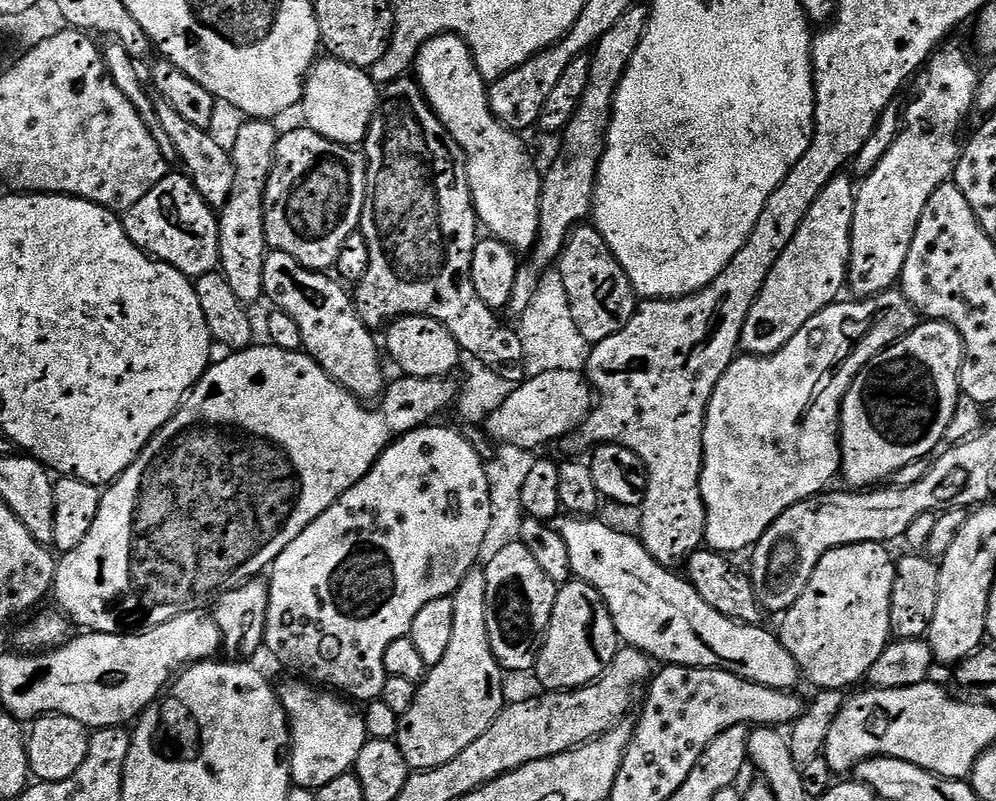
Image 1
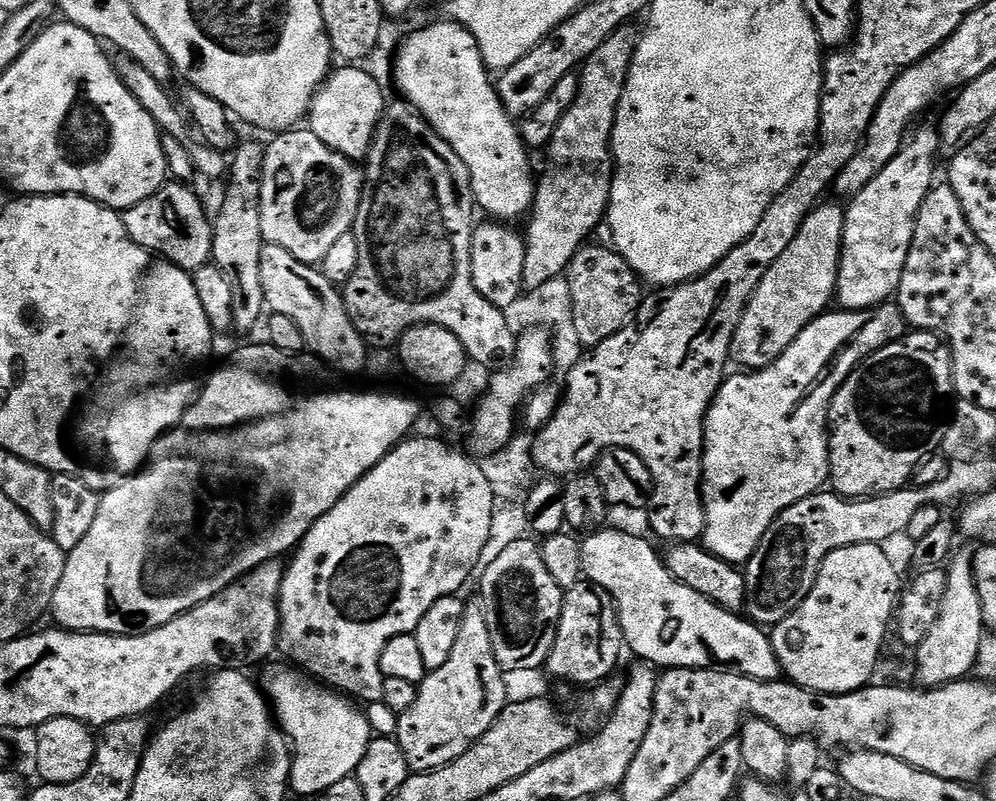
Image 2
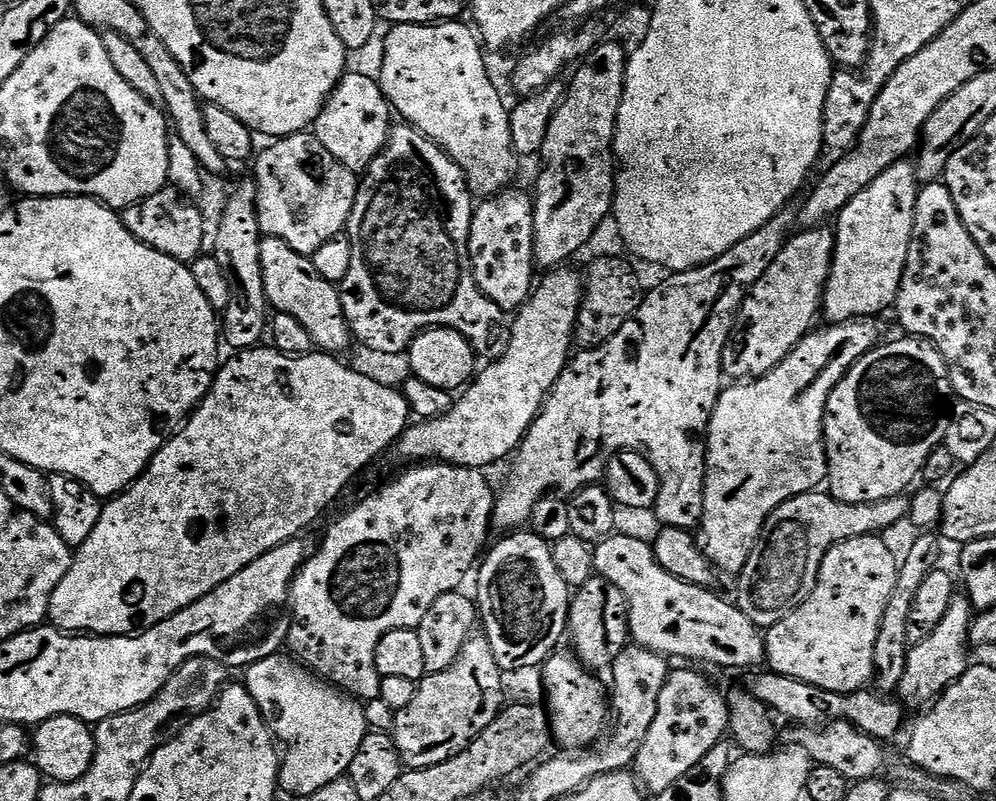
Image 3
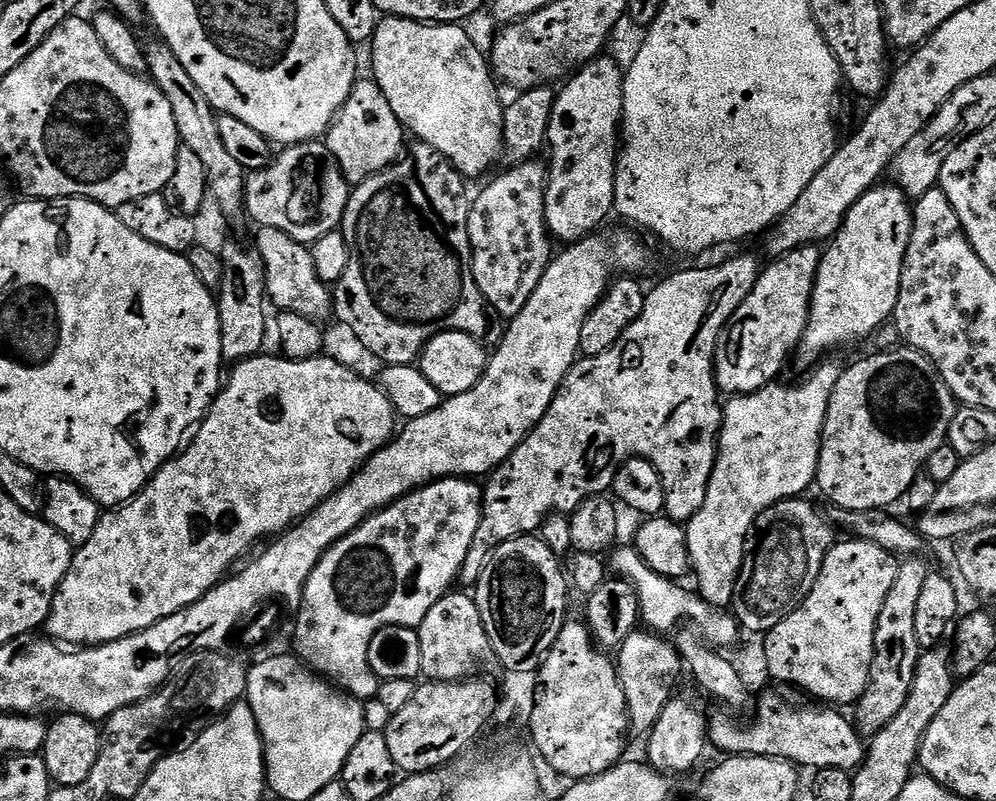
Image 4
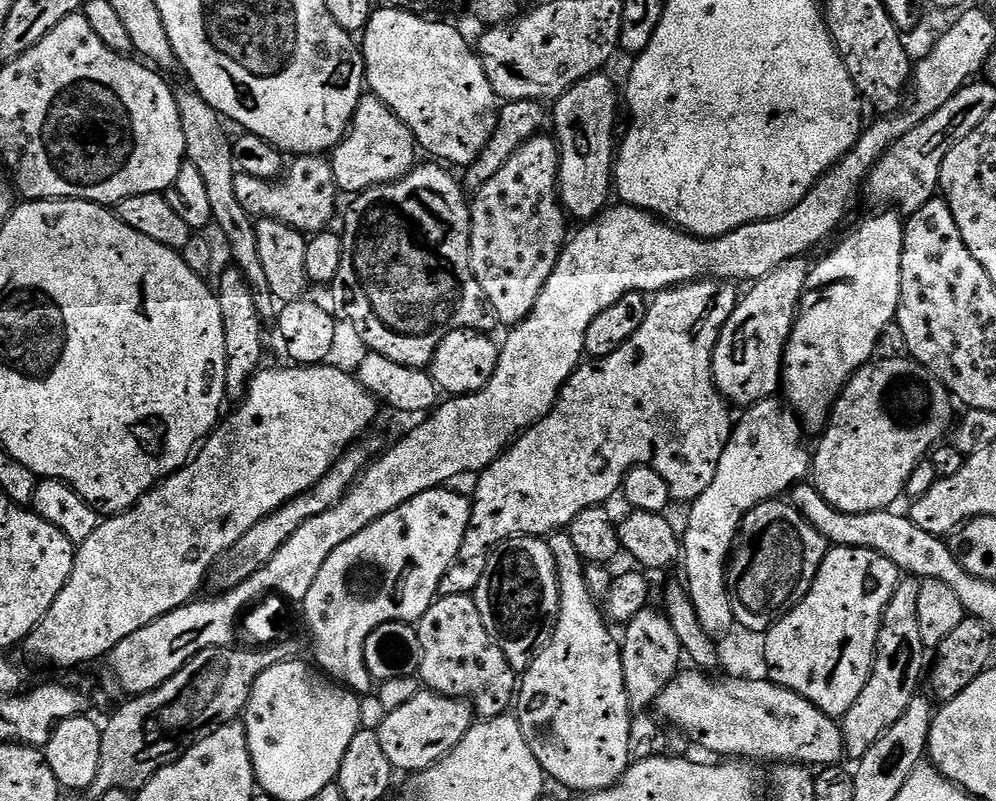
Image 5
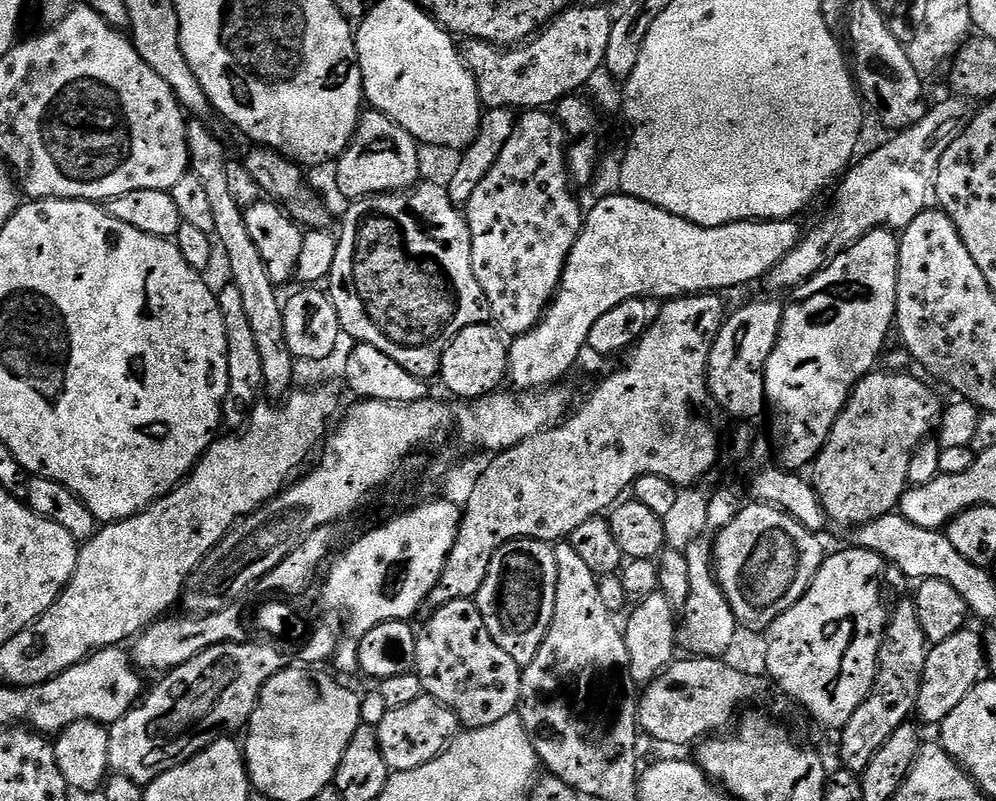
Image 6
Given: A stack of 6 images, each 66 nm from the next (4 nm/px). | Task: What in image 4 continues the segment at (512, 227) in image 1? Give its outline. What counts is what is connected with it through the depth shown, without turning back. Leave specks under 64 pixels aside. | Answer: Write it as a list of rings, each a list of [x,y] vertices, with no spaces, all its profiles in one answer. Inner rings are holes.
[[[389,16],[381,19],[376,26],[376,32],[370,41],[370,49],[372,48],[372,72],[376,85],[382,90],[382,94],[386,94],[386,102],[390,102],[390,110],[394,110],[394,114],[399,118],[400,123],[404,125],[409,133],[416,135],[415,139],[422,144],[429,144],[434,150],[438,150],[438,154],[442,154],[447,158],[449,164],[465,178],[471,176],[480,176],[483,172],[491,173],[492,167],[496,164],[496,159],[501,159],[504,152],[504,110],[505,105],[500,104],[500,96],[496,93],[498,89],[497,81],[494,79],[494,73],[490,67],[489,61],[480,53],[480,48],[474,41],[468,37],[467,27],[459,24],[419,24],[417,20],[403,20],[397,16]]]

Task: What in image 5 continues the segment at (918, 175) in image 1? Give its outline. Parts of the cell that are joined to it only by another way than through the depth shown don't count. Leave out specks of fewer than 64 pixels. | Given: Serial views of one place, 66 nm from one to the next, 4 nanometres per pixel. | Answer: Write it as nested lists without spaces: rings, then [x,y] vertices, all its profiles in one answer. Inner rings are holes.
[[[899,211],[881,212],[884,212],[881,216],[872,216],[869,220],[862,221],[825,260],[813,263],[808,274],[800,310],[796,314],[784,351],[782,392],[783,395],[788,395],[787,403],[795,410],[809,433],[823,433],[832,405],[836,403],[844,385],[863,364],[869,363],[877,355],[876,343],[879,342],[880,335],[888,327],[891,329],[896,319],[902,282],[905,221]]]

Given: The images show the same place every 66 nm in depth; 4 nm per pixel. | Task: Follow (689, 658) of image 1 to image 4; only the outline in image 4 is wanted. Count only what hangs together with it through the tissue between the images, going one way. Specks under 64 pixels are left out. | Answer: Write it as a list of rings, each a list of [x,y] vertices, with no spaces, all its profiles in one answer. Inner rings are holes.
[[[617,547],[611,553],[610,559],[612,559],[612,564],[610,560],[611,571],[613,568],[616,571],[613,573],[617,577],[627,580],[634,586],[640,603],[640,620],[648,623],[645,625],[651,631],[657,634],[672,634],[685,622],[691,622],[699,629],[708,644],[720,650],[728,650],[726,649],[728,647],[731,649],[741,639],[742,628],[735,615],[727,616],[729,614],[727,611],[713,608],[695,591],[687,592],[683,588],[685,586],[683,583],[668,580],[662,574],[654,574],[654,570],[650,570],[650,566],[646,566],[646,562],[636,552],[635,547]]]

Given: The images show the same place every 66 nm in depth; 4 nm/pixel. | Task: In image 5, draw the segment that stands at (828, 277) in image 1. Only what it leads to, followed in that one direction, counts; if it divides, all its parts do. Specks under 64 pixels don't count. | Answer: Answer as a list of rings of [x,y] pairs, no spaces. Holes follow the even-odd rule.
[[[807,259],[791,260],[768,276],[755,281],[748,293],[739,297],[734,314],[726,322],[720,332],[716,349],[712,352],[712,378],[716,389],[729,405],[744,404],[751,406],[763,400],[775,397],[782,388],[782,369],[784,367],[784,351],[800,310],[800,300],[804,296],[804,287],[808,281],[810,264]]]

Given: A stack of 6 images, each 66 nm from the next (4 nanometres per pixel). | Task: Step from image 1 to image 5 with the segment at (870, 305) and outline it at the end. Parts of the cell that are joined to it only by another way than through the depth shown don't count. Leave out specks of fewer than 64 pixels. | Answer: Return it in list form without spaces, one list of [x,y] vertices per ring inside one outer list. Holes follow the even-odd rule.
[[[769,398],[751,405],[744,417],[735,421],[732,437],[724,445],[722,462],[718,462],[718,471],[714,473],[714,482],[710,482],[706,494],[702,494],[691,505],[688,525],[682,528],[682,565],[687,587],[690,589],[694,610],[697,611],[701,626],[713,638],[728,633],[734,627],[734,596],[730,591],[729,564],[740,527],[744,525],[744,516],[750,514],[759,504],[783,497],[809,475],[813,453],[804,445],[805,429],[802,421],[787,403]]]

